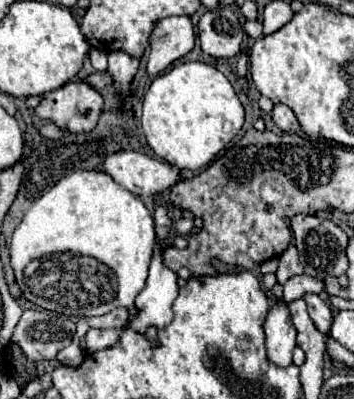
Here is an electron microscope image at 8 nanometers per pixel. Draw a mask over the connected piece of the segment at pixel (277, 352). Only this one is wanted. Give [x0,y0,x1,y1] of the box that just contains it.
[265,301,295,367]

